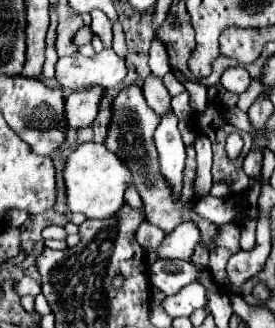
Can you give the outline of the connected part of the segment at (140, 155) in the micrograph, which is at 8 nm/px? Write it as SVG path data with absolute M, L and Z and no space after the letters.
M131 84L127 88L123 88L111 102L111 122L109 122L109 130L107 130L107 138L105 138L105 146L111 152L117 152L117 156L121 156L121 160L125 160L125 164L129 164L131 172L133 172L133 184L143 200L145 206L145 214L147 214L147 222L159 226L161 230L165 230L167 234L173 232L173 228L177 228L177 224L181 222L195 222L199 232L201 232L201 246L209 246L213 236L217 236L217 224L201 218L193 208L197 204L197 196L195 196L195 148L187 146L187 162L185 162L185 172L183 172L183 188L181 188L181 200L173 200L173 194L169 192L169 184L165 184L165 176L159 174L159 160L157 160L157 148L153 142L153 132L157 128L157 114L147 106L143 92L137 84Z

